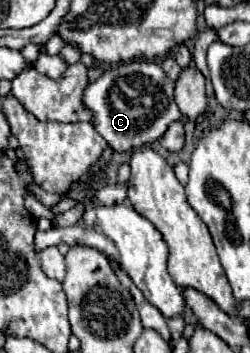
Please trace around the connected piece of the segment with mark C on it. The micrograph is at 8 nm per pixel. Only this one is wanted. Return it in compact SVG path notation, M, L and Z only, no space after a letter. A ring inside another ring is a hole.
M124 62L108 68L84 92L84 104L94 112L94 128L116 152L128 152L146 142L160 140L168 124L182 118L174 102L174 80L156 62ZM136 92L136 96L128 96Z

